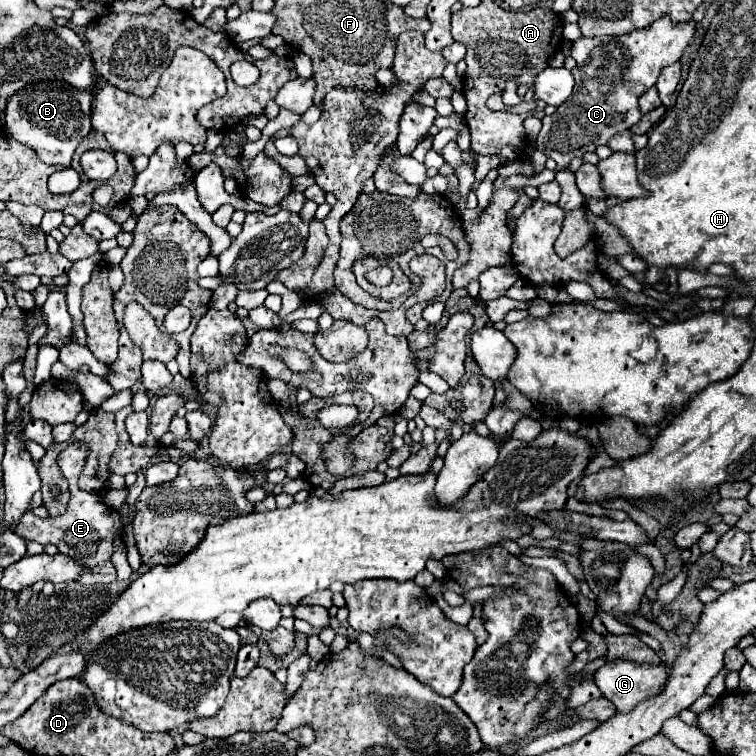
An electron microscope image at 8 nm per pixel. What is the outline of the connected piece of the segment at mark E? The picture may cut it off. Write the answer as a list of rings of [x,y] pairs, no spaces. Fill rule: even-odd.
[[[71,489],[71,499],[69,499],[67,511],[63,515],[41,519],[41,517],[33,515],[31,511],[27,511],[19,519],[19,523],[13,527],[13,531],[17,535],[21,535],[25,541],[37,541],[41,545],[53,543],[53,545],[59,547],[59,553],[71,555],[79,561],[85,559],[85,563],[91,567],[91,571],[85,573],[85,577],[79,577],[79,581],[85,583],[85,585],[115,581],[115,567],[111,563],[111,553],[113,553],[111,545],[113,545],[113,537],[121,535],[119,515],[117,515],[117,527],[115,527],[115,511],[105,507],[103,503],[99,503],[95,493],[87,493],[87,491],[81,491],[81,489],[77,489],[77,491]]]

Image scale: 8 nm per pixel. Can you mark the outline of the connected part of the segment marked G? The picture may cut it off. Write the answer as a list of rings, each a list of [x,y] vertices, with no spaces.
[[[615,661],[595,671],[595,685],[621,711],[631,713],[635,705],[659,695],[665,689],[667,671],[663,665],[635,665]]]

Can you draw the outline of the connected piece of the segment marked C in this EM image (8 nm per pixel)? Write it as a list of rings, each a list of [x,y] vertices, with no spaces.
[[[663,15],[653,25],[627,35],[577,39],[571,45],[571,57],[577,61],[577,67],[571,71],[575,77],[573,93],[553,115],[543,117],[543,129],[537,137],[539,151],[555,159],[559,167],[567,167],[573,157],[607,145],[615,133],[629,131],[641,119],[637,99],[655,85],[665,65],[673,65],[681,59],[695,31],[695,21],[675,23],[669,15]]]

